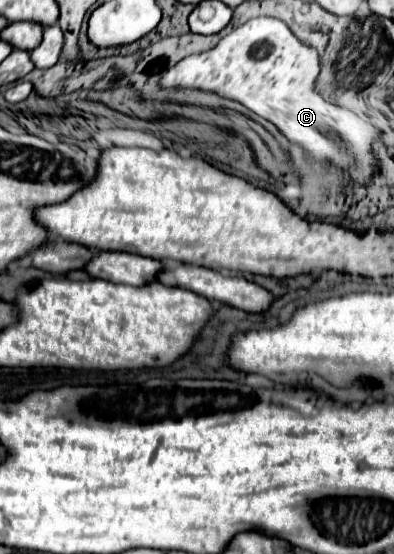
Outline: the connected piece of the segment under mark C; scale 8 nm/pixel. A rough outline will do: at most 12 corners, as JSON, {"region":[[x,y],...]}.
{"region":[[272,17],[162,73],[266,117],[354,183],[372,125],[324,101],[318,53]]}

